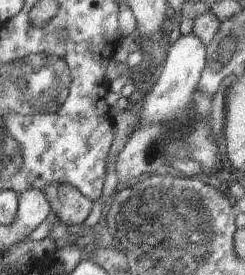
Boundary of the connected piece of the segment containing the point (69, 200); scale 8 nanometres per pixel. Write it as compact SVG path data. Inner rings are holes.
M50 183L42 191L47 197L51 211L64 225L82 225L88 219L94 202L84 197L77 189L66 183Z

